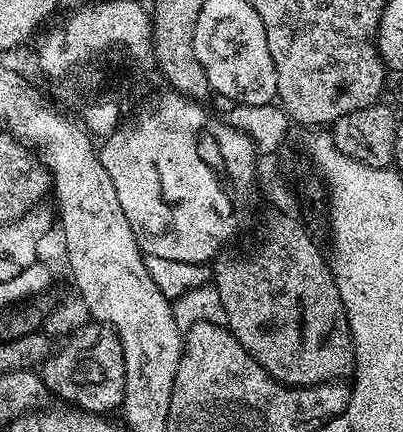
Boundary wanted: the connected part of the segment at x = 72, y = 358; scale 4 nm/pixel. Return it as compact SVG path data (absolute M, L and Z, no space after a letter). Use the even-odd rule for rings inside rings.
M87 322L77 329L78 333L67 342L66 346L45 365L44 379L46 387L55 397L67 400L70 406L86 414L110 414L110 411L121 409L122 395L126 389L126 375L124 374L124 354L122 341L109 327L97 322Z

